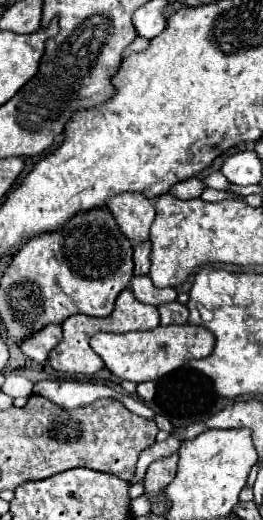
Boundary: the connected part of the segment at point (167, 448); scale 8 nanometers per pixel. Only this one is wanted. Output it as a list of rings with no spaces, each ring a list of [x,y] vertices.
[[[170,435],[170,437],[168,437],[166,441],[162,441],[162,443],[154,443],[152,447],[148,447],[148,449],[140,455],[140,459],[138,459],[136,475],[134,475],[134,479],[130,481],[130,485],[134,485],[134,483],[138,483],[138,481],[142,481],[142,479],[144,479],[146,469],[148,469],[148,465],[150,465],[152,461],[156,461],[156,459],[160,459],[160,457],[168,457],[168,455],[176,453],[176,451],[178,451],[178,447],[180,447],[180,443],[174,439],[174,435]]]

